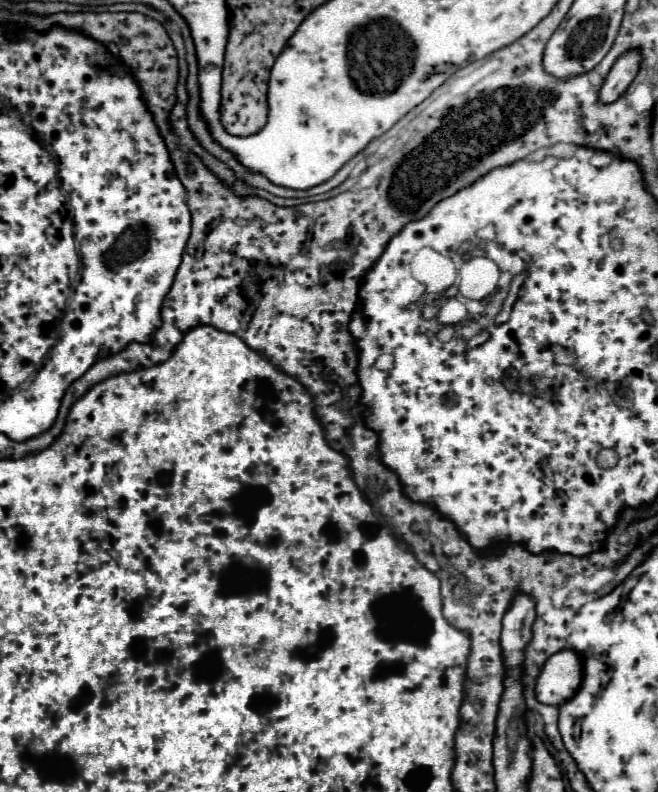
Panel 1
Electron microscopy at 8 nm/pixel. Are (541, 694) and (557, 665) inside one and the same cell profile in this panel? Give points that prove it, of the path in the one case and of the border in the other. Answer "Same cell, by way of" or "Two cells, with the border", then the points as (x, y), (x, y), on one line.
Same cell, by way of (551, 681)

